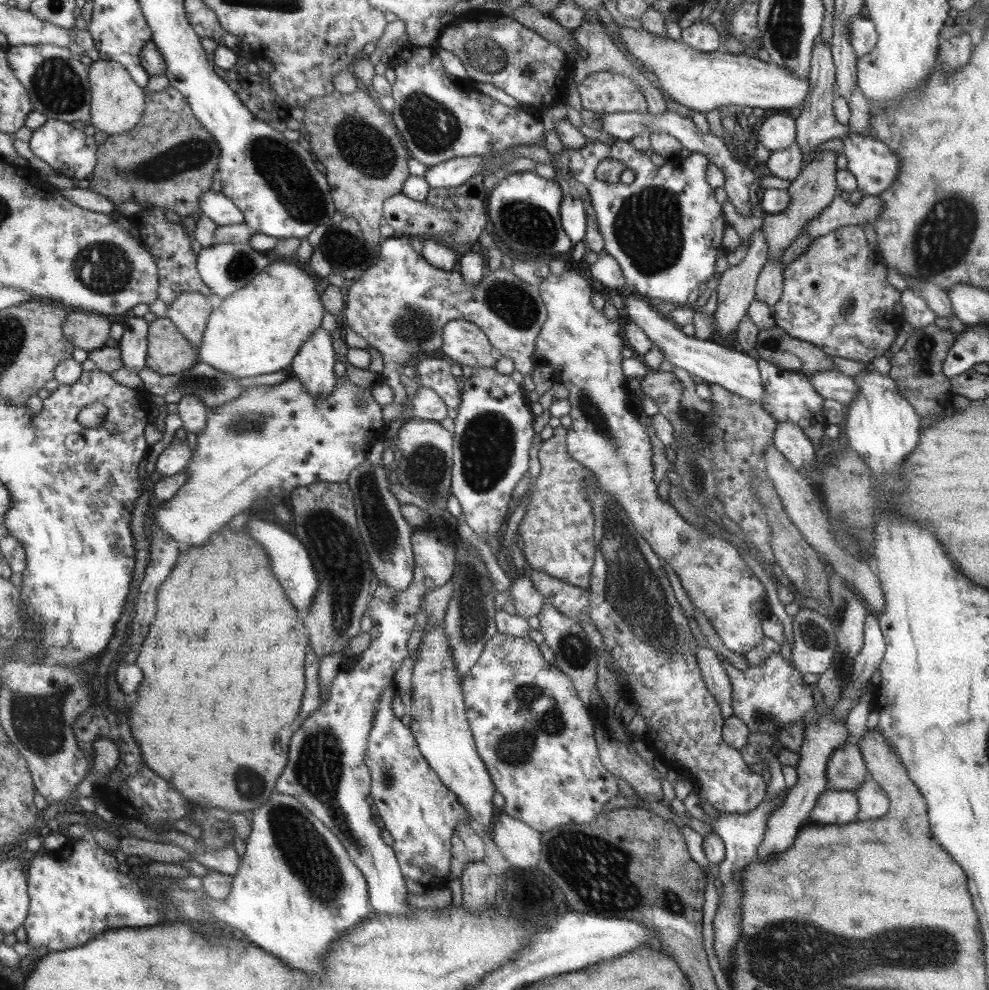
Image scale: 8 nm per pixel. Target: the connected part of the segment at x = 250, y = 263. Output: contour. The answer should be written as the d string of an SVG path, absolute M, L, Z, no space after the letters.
M248 242L242 243L216 243L203 248L198 253L198 268L201 279L212 289L212 294L224 300L237 290L242 290L251 280L254 280L270 263L267 254L255 251Z

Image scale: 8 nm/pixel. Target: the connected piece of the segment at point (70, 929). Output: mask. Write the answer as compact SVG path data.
M90 837L79 840L71 839L62 848L60 858L50 856L50 852L41 851L35 855L29 867L29 893L32 896L29 919L26 921L25 930L28 934L28 943L34 948L46 946L52 952L80 948L82 944L90 944L102 932L110 932L114 928L126 926L156 926L162 922L164 904L154 900L150 894L142 894L138 884L128 874L120 874L120 863L114 853L104 849L97 841Z

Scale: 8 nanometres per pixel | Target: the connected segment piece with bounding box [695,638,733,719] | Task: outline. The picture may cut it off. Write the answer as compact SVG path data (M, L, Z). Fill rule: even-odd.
M696 638L695 651L700 673L710 694L717 700L722 716L727 719L733 715L731 701L733 690L729 676L722 668L717 652L706 644L701 646L697 640Z

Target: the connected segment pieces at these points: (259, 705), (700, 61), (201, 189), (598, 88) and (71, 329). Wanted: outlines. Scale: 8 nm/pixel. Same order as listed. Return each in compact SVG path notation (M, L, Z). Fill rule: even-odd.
M226 526L215 534L209 543L200 547L189 547L188 554L178 560L178 568L170 572L170 580L162 584L162 592L158 592L158 620L154 620L154 628L150 628L150 636L142 646L140 656L136 656L136 665L144 672L144 682L130 698L130 724L133 725L134 736L138 736L138 744L142 744L142 752L146 752L146 764L158 772L158 776L166 776L166 780L174 780L178 784L178 792L186 796L193 805L208 810L224 809L230 813L253 812L269 803L277 790L277 780L285 771L288 762L288 742L296 730L296 718L302 708L302 696L307 690L304 678L304 658L308 658L309 637L304 621L298 617L297 607L292 604L282 588L280 581L273 573L266 551L260 543L256 543L246 530L234 533ZM174 688L174 696L166 696L166 690Z
M622 25L618 34L626 50L656 75L664 92L672 100L696 112L737 106L792 111L795 114L810 94L810 79L802 79L793 70L771 62L762 62L756 56L744 53L730 54L723 48L714 53L700 52L684 42L661 37L644 29Z
M168 86L161 92L145 98L145 115L132 131L111 136L99 148L96 170L88 179L90 189L100 193L117 205L125 202L140 202L165 208L179 214L181 218L201 214L200 200L214 184L221 158L221 147L215 137L197 120L192 106L184 94Z
M595 72L590 74L578 86L578 92L583 109L598 113L616 112L647 112L647 99L640 93L640 89L622 74L618 72Z
M71 309L67 321L65 334L76 347L92 352L106 346L113 324L107 316Z

